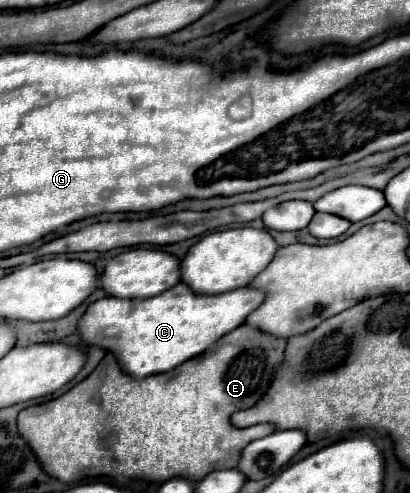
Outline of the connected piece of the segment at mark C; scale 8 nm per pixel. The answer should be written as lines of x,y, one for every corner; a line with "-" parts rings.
180,282
174,288
152,298
102,298
88,306
78,328
86,344
102,346
116,354
120,368
144,378
170,372
182,362
210,350
224,334
232,332
264,302
266,292
244,286
224,294
198,294

